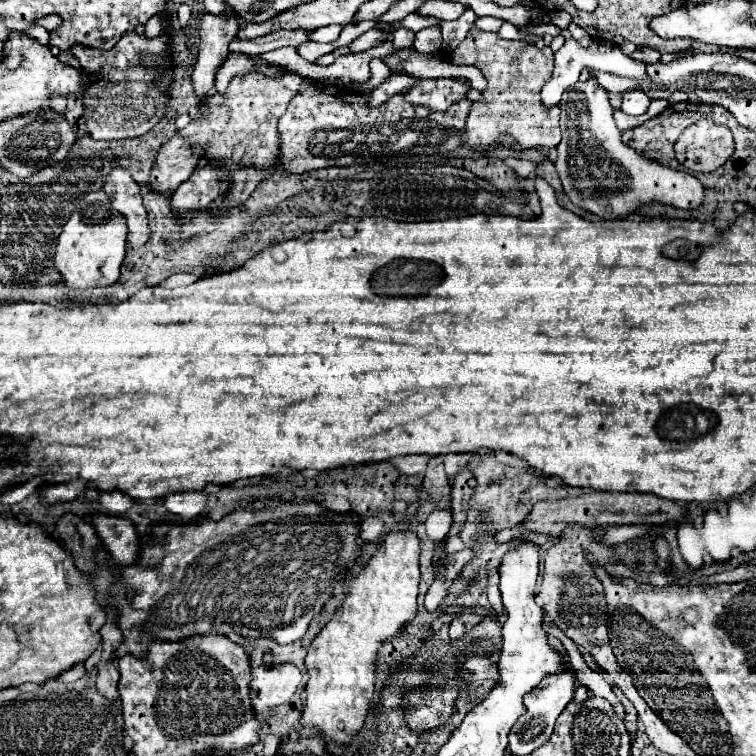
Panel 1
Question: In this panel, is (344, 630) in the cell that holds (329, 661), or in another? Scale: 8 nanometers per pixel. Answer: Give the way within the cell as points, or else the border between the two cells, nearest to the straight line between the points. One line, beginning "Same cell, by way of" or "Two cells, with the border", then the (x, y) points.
Same cell, by way of (347, 660), (344, 642)

